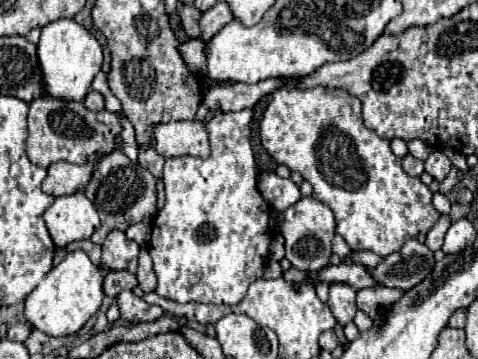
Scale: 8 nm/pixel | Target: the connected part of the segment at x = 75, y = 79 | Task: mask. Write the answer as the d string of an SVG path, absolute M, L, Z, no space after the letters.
M56 20L42 28L42 36L36 44L38 66L42 72L42 94L56 100L84 100L94 76L102 68L102 46L98 40L74 20Z

